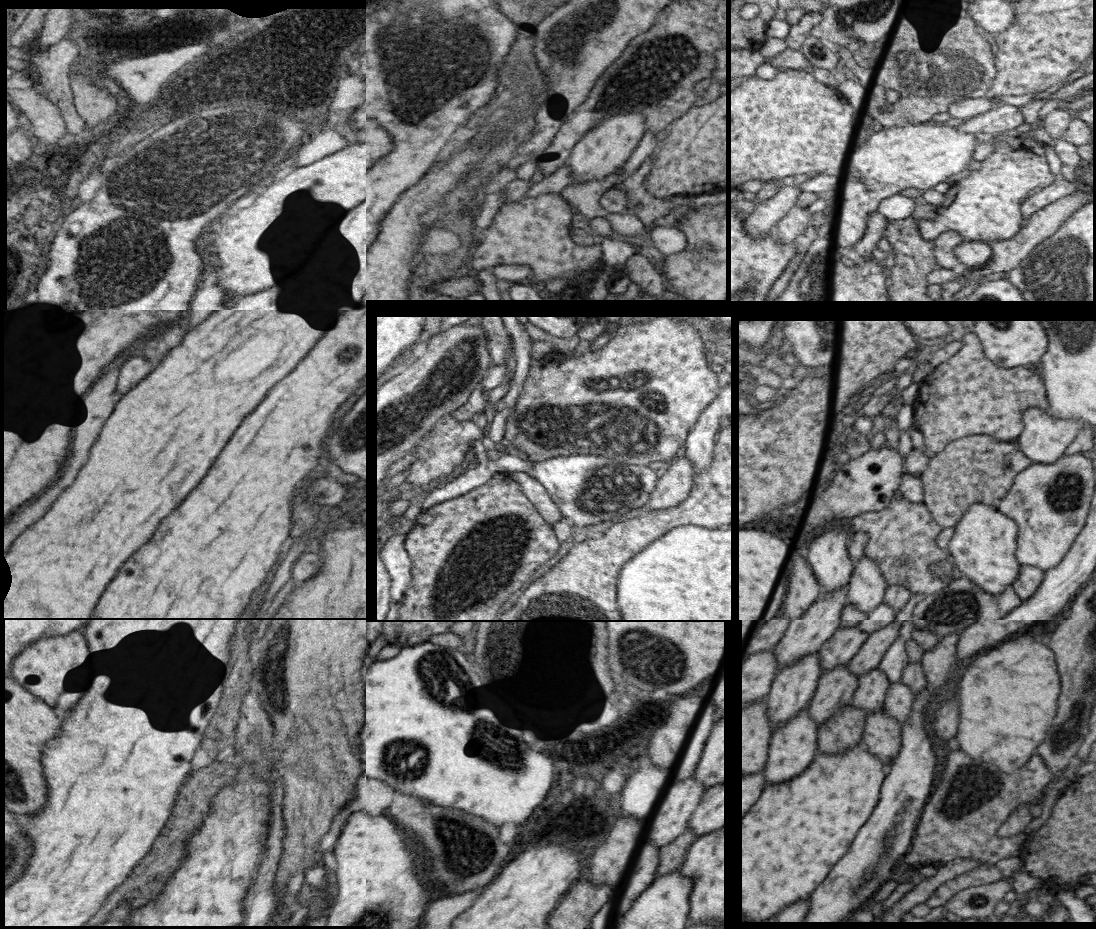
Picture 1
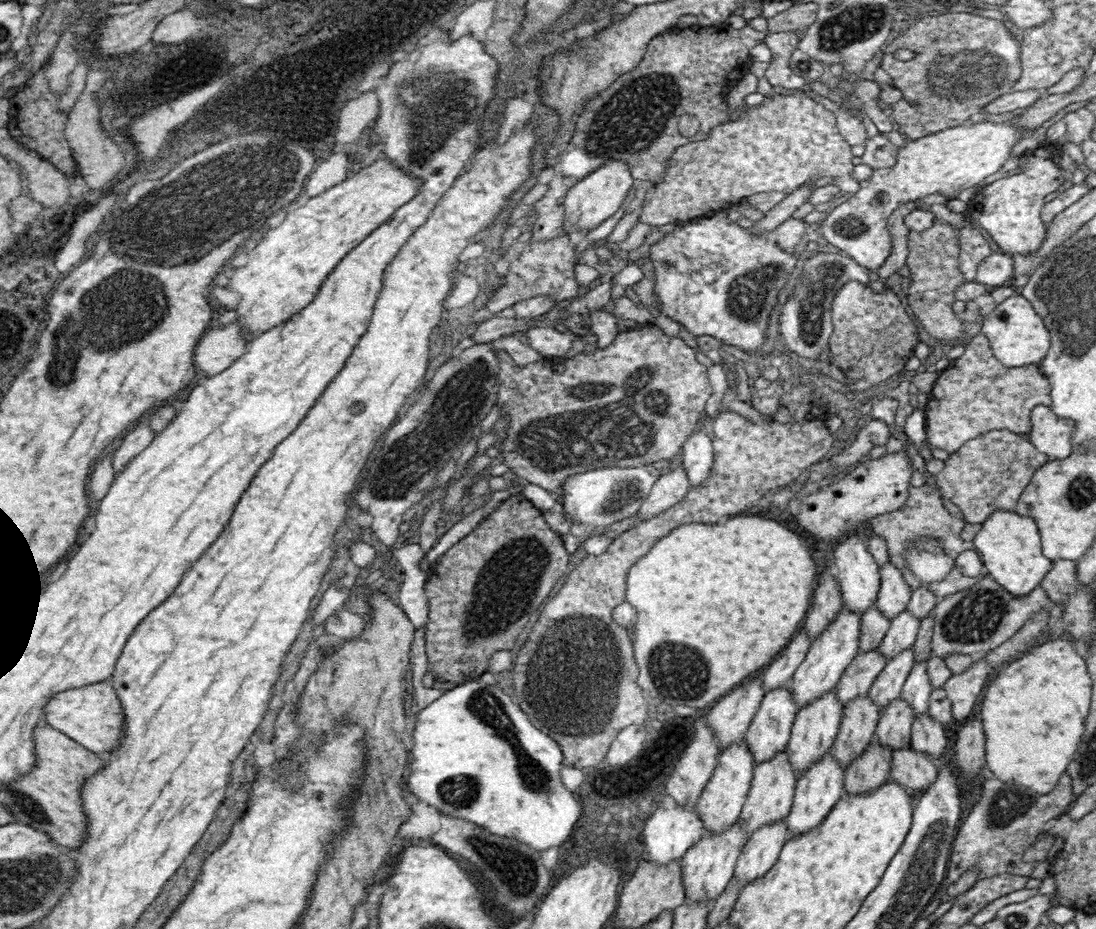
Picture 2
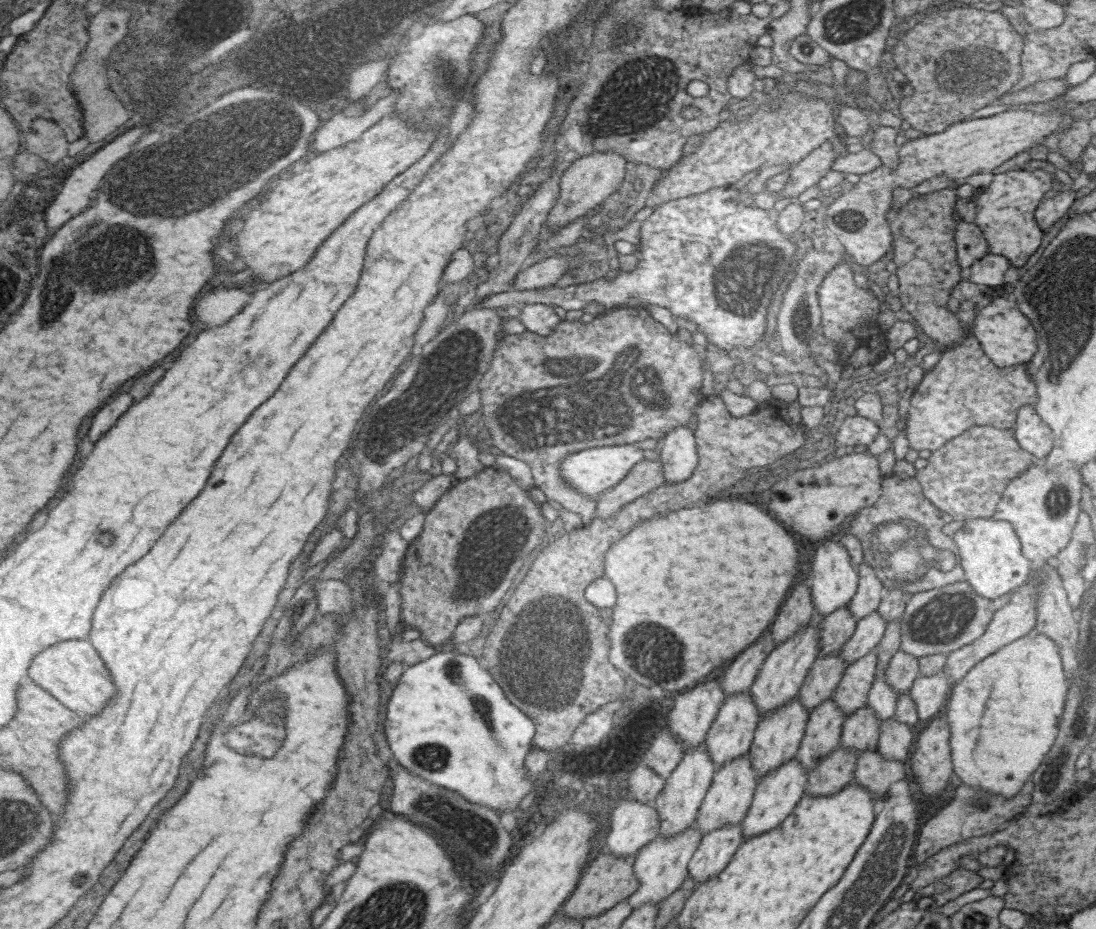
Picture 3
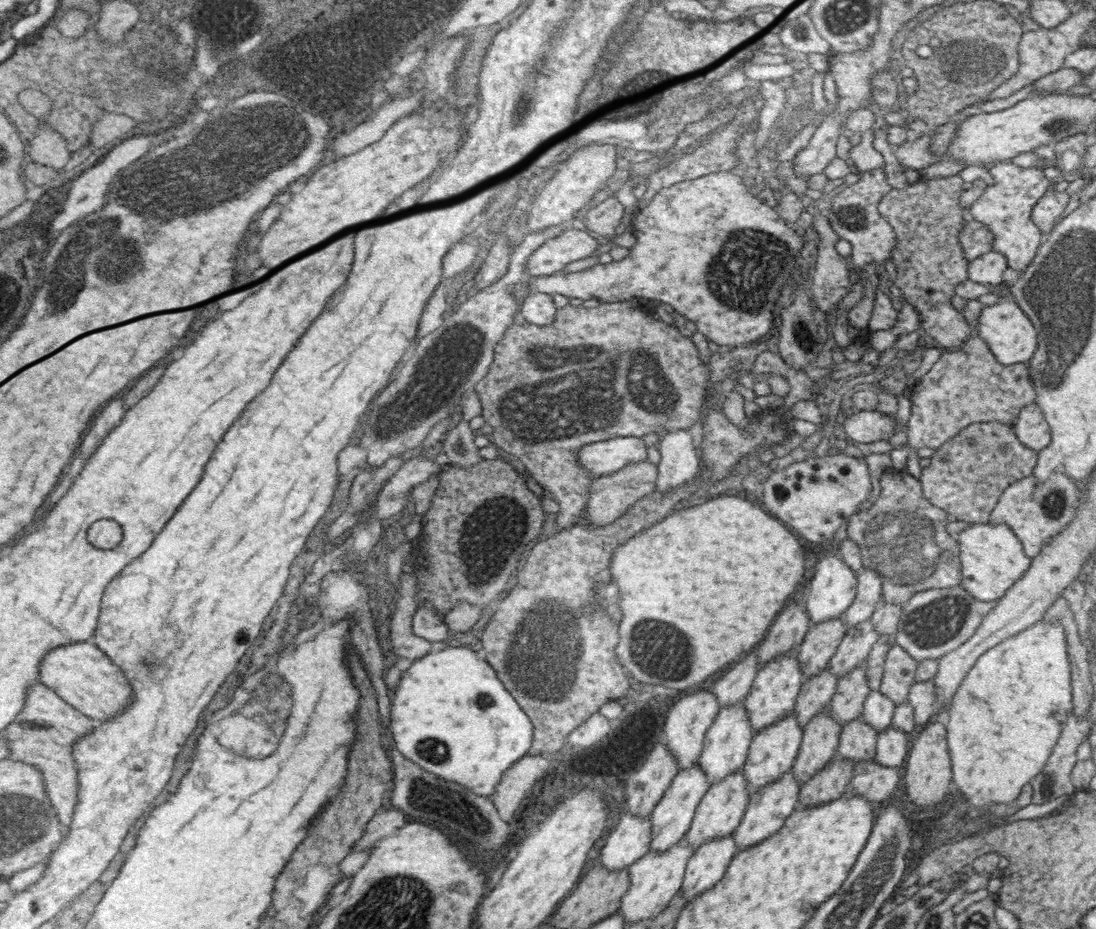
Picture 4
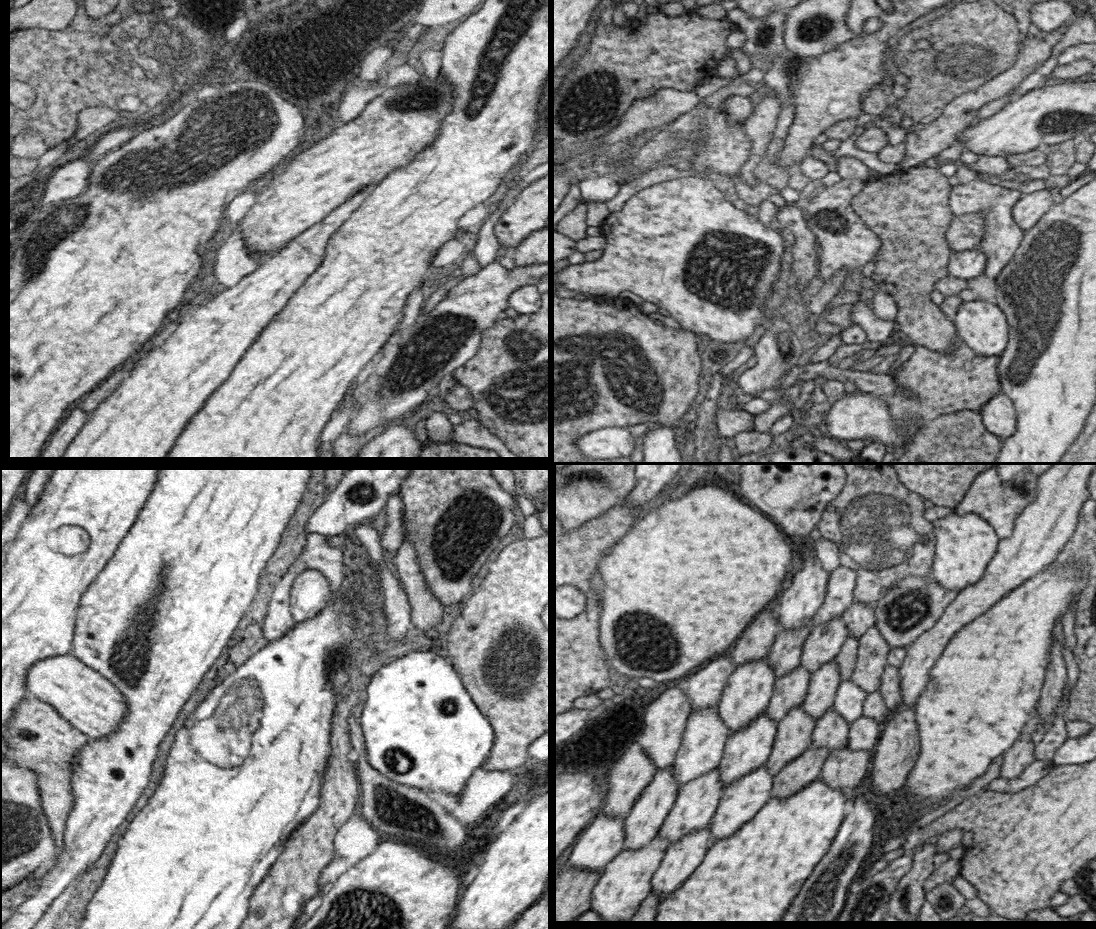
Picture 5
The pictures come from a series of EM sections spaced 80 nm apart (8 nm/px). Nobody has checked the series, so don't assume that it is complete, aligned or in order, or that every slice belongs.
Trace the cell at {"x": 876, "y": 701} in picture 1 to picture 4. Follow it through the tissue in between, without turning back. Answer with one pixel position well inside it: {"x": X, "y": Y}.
{"x": 857, "y": 741}

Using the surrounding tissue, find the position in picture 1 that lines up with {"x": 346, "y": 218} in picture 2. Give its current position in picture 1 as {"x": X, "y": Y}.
{"x": 348, "y": 183}

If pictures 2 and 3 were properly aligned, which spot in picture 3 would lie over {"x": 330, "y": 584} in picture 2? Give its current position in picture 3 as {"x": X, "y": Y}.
{"x": 306, "y": 547}

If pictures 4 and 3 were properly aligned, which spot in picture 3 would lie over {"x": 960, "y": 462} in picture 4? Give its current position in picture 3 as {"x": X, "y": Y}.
{"x": 961, "y": 465}

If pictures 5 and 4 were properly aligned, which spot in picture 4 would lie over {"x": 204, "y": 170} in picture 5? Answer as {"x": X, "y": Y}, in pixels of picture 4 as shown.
{"x": 233, "y": 184}

